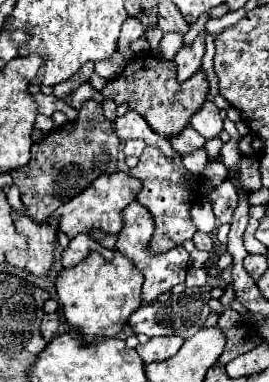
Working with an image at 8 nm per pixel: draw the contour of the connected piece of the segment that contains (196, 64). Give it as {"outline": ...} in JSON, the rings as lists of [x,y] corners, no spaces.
{"outline":[[[201,31],[191,45],[183,45],[173,57],[173,63],[177,65],[177,77],[181,83],[201,67],[201,59],[205,55],[205,35],[207,31]]]}

